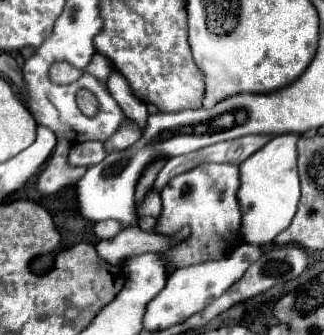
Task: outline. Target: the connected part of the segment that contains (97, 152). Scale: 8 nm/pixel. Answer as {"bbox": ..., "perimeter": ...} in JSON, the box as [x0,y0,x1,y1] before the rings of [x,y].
{"bbox":[69,141,107,165],"perimeter":[[[89,141],[89,143],[77,143],[71,147],[69,153],[69,165],[97,165],[107,157],[103,143]]]}

